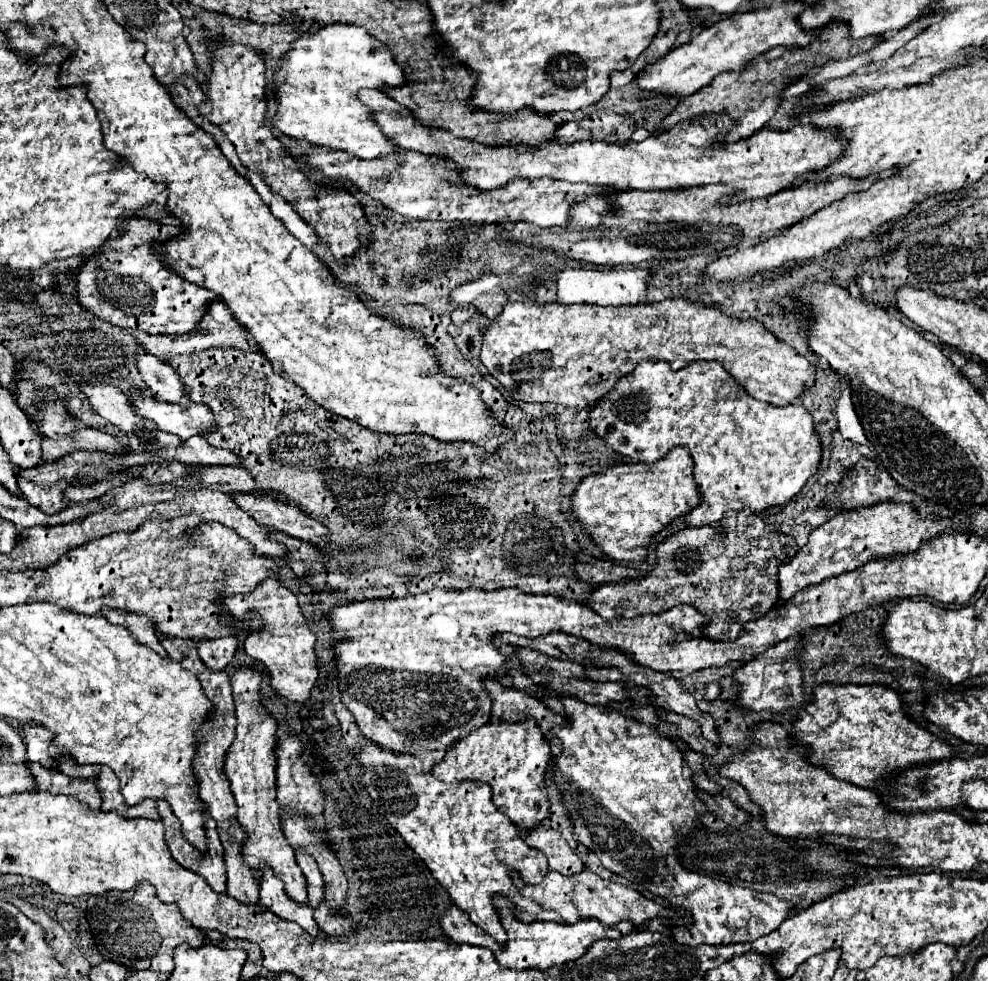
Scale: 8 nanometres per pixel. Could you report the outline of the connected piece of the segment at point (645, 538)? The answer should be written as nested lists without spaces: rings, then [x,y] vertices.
[[[685,446],[673,448],[655,464],[619,464],[587,476],[573,494],[573,514],[587,528],[593,542],[615,560],[643,562],[651,538],[675,518],[701,504],[693,478],[693,458]]]

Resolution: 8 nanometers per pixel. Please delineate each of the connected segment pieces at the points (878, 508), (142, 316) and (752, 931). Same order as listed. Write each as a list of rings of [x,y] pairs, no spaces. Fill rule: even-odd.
[[[893,500],[879,502],[869,508],[845,510],[835,518],[827,520],[823,526],[815,528],[809,536],[809,542],[789,560],[779,566],[779,606],[789,600],[795,592],[807,588],[809,584],[819,584],[831,576],[839,576],[843,572],[851,572],[871,560],[885,558],[891,554],[907,554],[915,552],[929,538],[943,534],[947,528],[953,528],[961,522],[961,514],[951,518],[947,516],[921,516],[911,504],[899,504]]]
[[[133,218],[127,224],[127,232],[123,236],[117,236],[111,244],[111,248],[105,254],[95,254],[83,262],[83,266],[75,272],[79,286],[77,286],[77,300],[79,304],[91,312],[93,316],[111,322],[113,326],[121,328],[137,328],[147,334],[187,334],[197,328],[203,314],[207,312],[207,306],[219,296],[211,290],[203,290],[197,284],[191,284],[177,276],[159,256],[159,246],[165,242],[161,236],[161,226],[151,220],[139,220]]]
[[[561,696],[567,712],[567,724],[555,726],[553,732],[563,744],[563,754],[555,764],[551,764],[555,782],[563,792],[563,804],[569,810],[571,820],[575,822],[575,834],[579,842],[593,850],[601,864],[611,872],[631,880],[637,886],[647,888],[651,894],[667,898],[677,908],[687,910],[693,916],[693,924],[689,928],[675,926],[671,928],[675,940],[695,946],[695,944],[737,944],[737,942],[753,942],[771,930],[779,928],[779,924],[793,916],[793,910],[787,902],[779,900],[773,894],[759,894],[751,888],[735,886],[731,882],[721,882],[709,874],[687,872],[679,858],[675,856],[677,842],[683,838],[683,832],[689,832],[699,826],[697,814],[705,814],[705,804],[699,802],[695,794],[695,784],[691,780],[691,770],[687,768],[683,754],[671,740],[671,732],[675,730],[669,722],[661,722],[657,718],[657,708],[647,704],[633,702],[629,706],[631,712],[637,712],[639,720],[627,718],[621,712],[605,706],[591,706],[577,698]],[[665,724],[665,734],[659,734],[659,726]]]

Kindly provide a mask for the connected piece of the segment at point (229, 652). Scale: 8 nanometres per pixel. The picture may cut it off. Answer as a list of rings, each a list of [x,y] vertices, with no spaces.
[[[217,638],[199,644],[199,656],[203,664],[215,672],[221,672],[229,666],[237,652],[237,638]]]

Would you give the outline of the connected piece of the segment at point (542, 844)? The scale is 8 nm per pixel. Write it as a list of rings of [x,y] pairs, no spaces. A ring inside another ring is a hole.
[[[539,824],[531,832],[527,832],[525,842],[531,844],[531,848],[543,852],[549,860],[549,868],[555,872],[561,872],[563,876],[573,876],[583,870],[583,862],[569,848],[563,836],[557,830],[547,828],[545,824]]]

